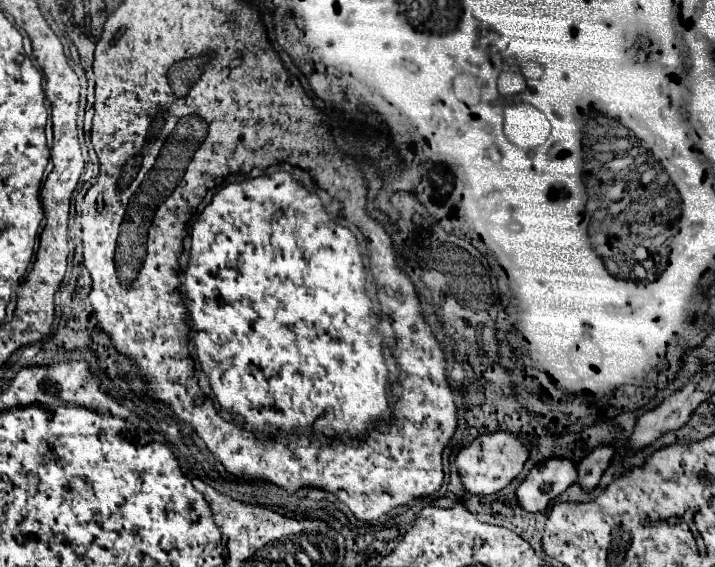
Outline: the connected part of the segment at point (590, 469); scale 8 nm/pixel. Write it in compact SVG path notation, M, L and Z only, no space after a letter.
M606 445L606 447L598 447L598 449L590 451L578 463L578 485L582 487L582 491L592 491L598 485L612 455L614 455L614 449Z

